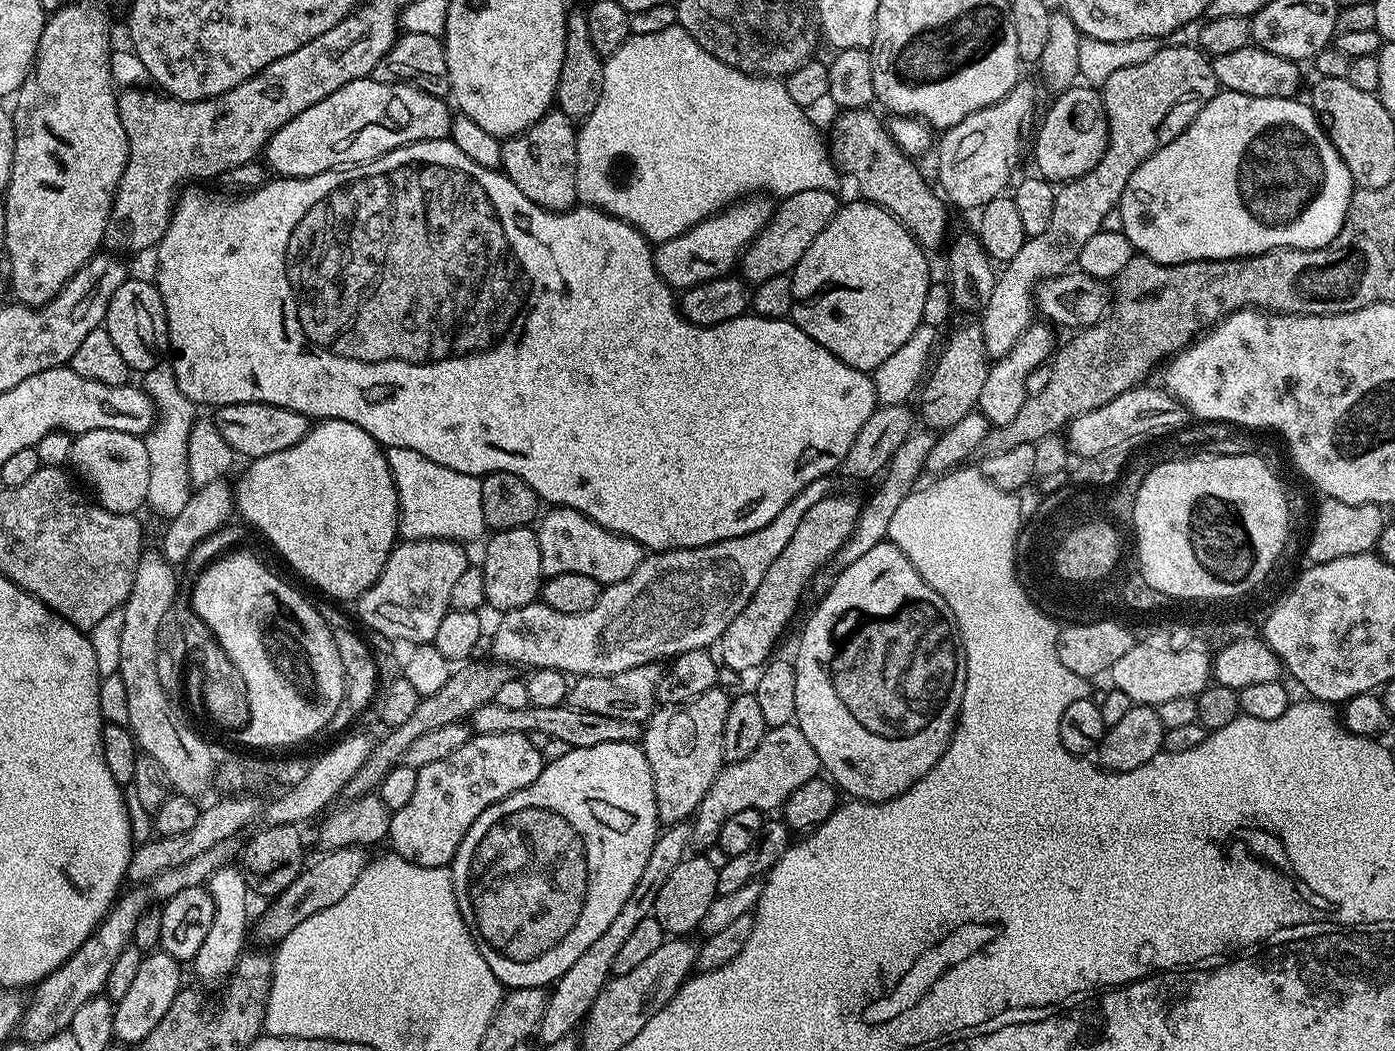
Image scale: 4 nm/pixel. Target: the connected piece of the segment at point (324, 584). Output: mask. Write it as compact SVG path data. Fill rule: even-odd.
M322 420L311 425L308 433L297 445L289 449L280 450L265 457L253 459L248 464L249 468L240 476L240 481L234 484L234 508L248 524L253 524L274 547L280 551L280 556L301 576L309 580L316 588L321 588L328 596L336 600L355 601L371 584L382 574L386 562L390 558L392 549L398 543L400 530L400 503L396 493L396 483L392 477L392 467L388 464L388 453L378 441L370 438L362 426L354 426L354 422L342 422L341 420Z

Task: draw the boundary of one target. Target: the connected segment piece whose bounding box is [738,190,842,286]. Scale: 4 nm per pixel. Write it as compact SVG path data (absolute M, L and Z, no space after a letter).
M798 190L798 194L783 197L767 226L744 249L744 255L738 261L739 275L755 286L775 276L791 273L802 254L810 250L810 242L826 230L830 218L834 218L836 211L842 207L840 198L830 190Z

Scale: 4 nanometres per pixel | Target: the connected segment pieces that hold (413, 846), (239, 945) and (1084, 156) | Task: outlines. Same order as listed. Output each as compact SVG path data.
M476 734L459 750L454 750L447 758L438 762L430 762L430 766L422 766L418 770L418 783L414 795L406 806L395 809L388 821L388 840L392 844L391 851L406 862L417 864L423 868L448 868L454 854L466 838L466 830L474 826L478 814L502 798L530 786L542 774L545 766L544 753L534 746L527 734Z
M221 866L208 877L206 887L214 902L214 922L210 922L210 931L202 946L198 946L198 954L190 962L190 968L204 984L223 985L236 969L236 964L246 951L244 935L250 932L250 916L248 920L248 896L250 889L244 881L244 873L236 866Z
M1073 86L1059 93L1036 132L1035 171L1046 180L1067 182L1094 170L1106 154L1108 119L1101 93L1092 86Z

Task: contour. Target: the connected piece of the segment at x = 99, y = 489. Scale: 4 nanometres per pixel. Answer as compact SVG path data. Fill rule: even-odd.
M114 430L81 432L72 441L70 464L76 467L75 475L92 487L91 495L100 507L114 514L136 514L145 507L150 490L150 458L141 437Z

